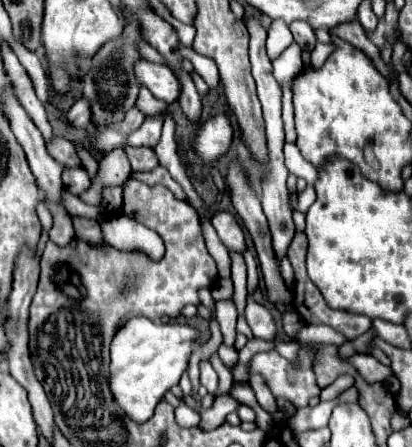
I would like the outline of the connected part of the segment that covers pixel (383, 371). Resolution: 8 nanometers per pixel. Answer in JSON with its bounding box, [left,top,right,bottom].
[349,355,393,383]

